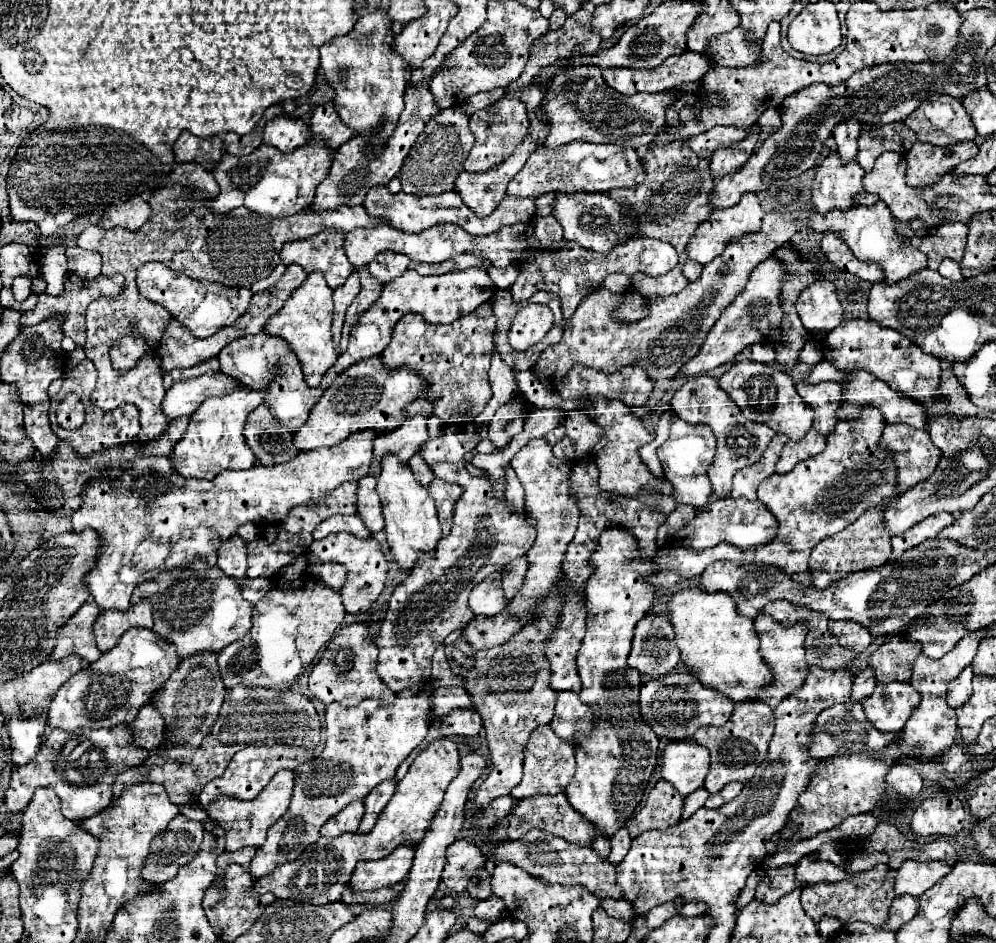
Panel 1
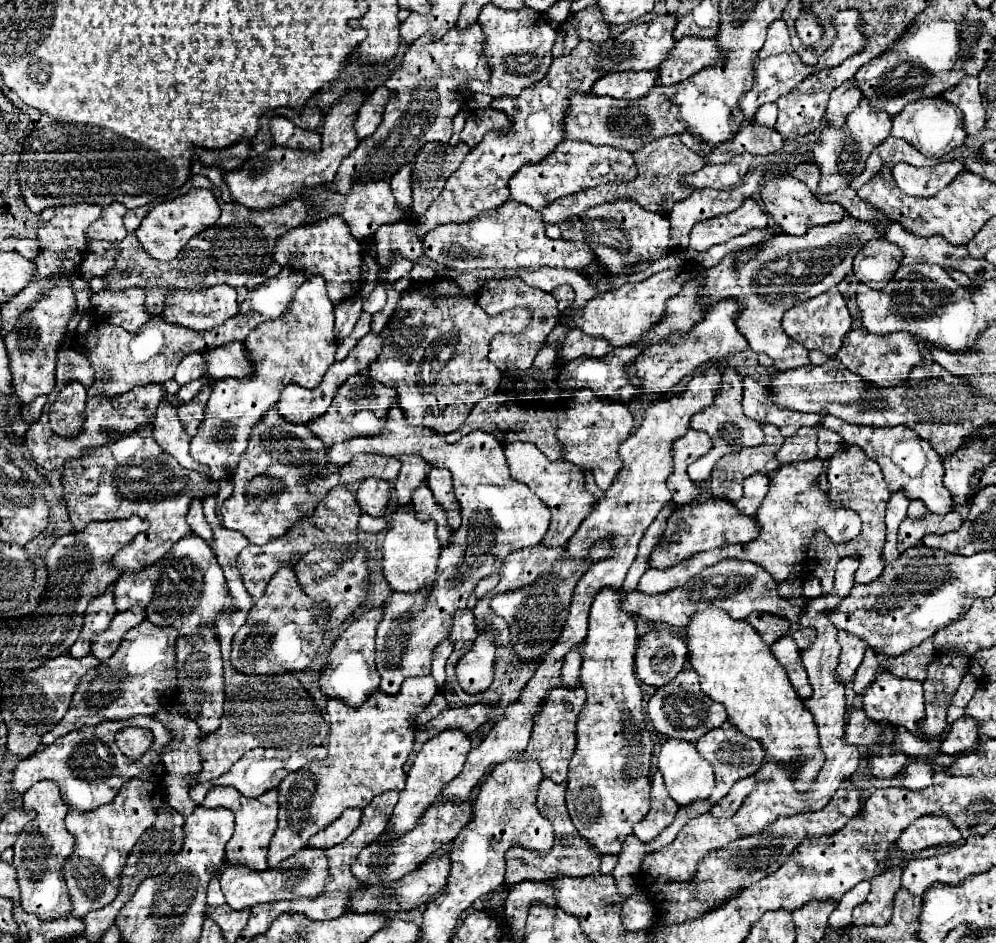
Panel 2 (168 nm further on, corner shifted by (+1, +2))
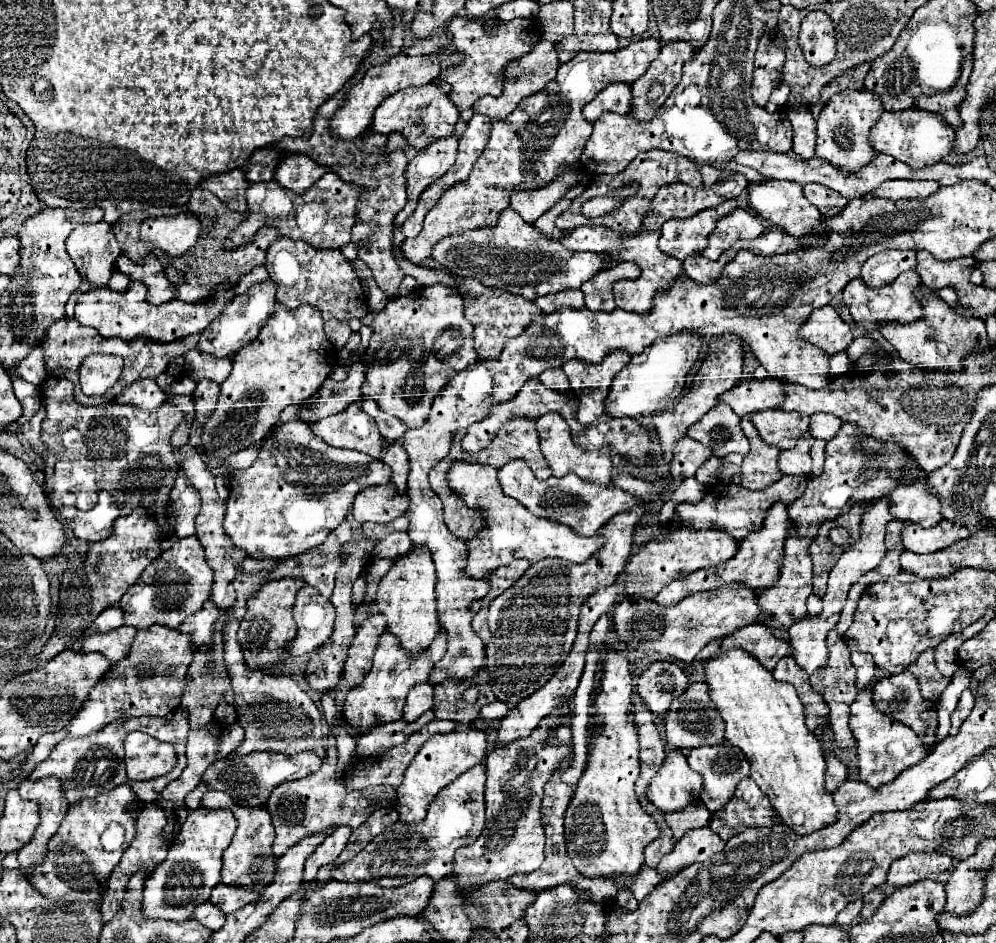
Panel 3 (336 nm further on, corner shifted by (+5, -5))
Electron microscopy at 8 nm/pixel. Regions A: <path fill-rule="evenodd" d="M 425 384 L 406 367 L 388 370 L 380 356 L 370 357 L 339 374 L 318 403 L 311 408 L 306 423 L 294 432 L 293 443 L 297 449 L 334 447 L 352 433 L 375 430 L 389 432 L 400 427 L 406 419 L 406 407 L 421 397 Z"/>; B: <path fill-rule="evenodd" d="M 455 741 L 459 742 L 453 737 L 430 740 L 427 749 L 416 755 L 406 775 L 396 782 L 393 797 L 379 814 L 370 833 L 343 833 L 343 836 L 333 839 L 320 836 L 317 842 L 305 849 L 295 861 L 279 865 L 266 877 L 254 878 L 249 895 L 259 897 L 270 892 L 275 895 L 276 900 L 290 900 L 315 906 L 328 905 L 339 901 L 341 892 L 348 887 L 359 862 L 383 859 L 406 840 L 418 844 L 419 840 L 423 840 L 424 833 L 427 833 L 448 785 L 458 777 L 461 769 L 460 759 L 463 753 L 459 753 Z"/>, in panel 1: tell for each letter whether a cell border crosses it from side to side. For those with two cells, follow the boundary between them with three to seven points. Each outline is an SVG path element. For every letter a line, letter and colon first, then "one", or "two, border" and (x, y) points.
A: one
B: one

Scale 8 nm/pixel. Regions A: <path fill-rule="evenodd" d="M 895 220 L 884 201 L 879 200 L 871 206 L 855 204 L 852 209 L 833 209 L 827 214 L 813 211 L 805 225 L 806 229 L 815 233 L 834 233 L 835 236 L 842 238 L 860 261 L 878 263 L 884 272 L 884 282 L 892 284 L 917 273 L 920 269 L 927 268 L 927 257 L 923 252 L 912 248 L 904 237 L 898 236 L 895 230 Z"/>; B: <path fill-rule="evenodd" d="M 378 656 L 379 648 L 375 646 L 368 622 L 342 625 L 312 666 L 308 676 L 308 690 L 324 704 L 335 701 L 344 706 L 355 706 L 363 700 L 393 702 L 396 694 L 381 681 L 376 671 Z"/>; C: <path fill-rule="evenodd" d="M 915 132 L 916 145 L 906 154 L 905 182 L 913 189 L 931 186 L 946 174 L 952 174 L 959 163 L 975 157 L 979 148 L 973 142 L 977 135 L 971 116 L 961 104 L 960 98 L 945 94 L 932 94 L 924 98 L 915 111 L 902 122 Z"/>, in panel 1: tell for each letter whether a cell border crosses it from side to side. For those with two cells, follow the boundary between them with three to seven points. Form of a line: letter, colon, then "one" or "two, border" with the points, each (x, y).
A: one
B: one
C: two, border (972, 141), (962, 141), (946, 147), (917, 142)

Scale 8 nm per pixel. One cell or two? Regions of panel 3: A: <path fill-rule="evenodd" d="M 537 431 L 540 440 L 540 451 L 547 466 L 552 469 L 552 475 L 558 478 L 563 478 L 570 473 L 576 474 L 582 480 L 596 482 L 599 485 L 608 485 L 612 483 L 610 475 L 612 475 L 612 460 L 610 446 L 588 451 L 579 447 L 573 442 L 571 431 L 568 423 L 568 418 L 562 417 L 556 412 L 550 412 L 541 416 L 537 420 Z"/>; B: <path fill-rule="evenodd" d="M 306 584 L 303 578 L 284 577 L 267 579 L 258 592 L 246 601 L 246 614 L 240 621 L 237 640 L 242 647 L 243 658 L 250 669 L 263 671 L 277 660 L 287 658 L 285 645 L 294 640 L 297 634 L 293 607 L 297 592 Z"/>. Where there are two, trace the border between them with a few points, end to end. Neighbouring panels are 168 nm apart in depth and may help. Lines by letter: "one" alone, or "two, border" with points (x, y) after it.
A: one
B: one

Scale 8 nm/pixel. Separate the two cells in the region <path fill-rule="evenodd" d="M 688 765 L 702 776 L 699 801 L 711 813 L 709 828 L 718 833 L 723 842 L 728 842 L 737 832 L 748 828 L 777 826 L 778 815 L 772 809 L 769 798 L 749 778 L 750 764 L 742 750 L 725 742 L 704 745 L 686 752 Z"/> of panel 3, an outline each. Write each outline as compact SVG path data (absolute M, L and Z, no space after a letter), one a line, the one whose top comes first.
M727 742L698 746L698 748L692 748L692 750L686 752L686 755L690 768L702 776L702 790L700 790L699 801L710 813L714 813L725 806L730 798L733 798L734 791L736 791L740 781L750 775L750 764L742 750Z
M751 778L740 781L733 798L720 810L711 813L709 828L728 842L737 832L748 828L771 828L779 823L769 798Z

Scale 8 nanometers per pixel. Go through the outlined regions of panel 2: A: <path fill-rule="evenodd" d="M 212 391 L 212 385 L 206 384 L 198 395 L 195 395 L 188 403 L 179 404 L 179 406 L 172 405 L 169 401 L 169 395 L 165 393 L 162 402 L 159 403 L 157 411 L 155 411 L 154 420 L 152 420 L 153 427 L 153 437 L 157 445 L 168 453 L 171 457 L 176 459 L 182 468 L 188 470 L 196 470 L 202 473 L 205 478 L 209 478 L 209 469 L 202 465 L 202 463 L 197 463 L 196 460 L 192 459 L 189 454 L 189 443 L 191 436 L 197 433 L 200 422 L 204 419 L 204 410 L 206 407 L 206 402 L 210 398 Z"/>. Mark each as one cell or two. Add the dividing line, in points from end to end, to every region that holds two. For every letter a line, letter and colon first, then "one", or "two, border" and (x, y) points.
A: two, border (177, 406), (177, 417), (181, 425), (191, 435)

